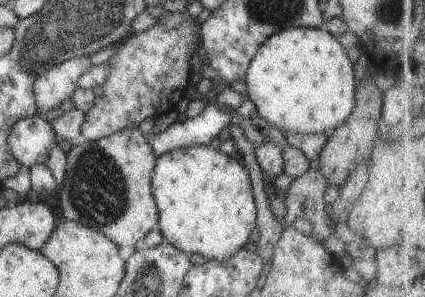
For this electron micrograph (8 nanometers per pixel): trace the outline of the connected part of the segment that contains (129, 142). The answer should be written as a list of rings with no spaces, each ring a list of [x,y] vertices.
[[[126,127],[95,141],[72,146],[66,153],[63,191],[59,197],[59,207],[63,217],[98,231],[118,247],[134,246],[139,239],[155,228],[157,223],[157,210],[150,186],[150,173],[156,157],[150,148],[150,142],[147,142],[143,134],[138,127]]]

